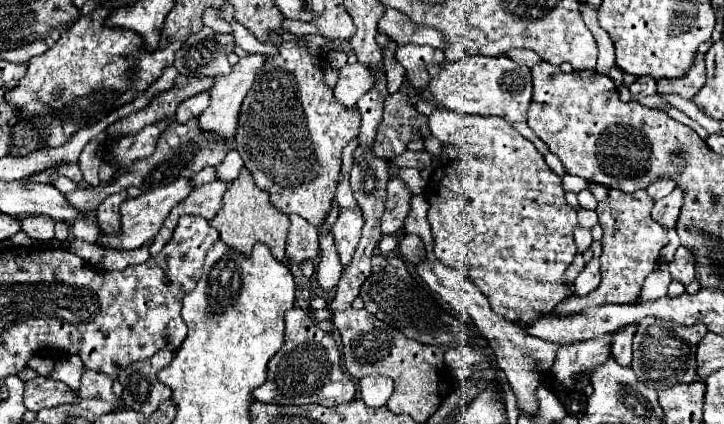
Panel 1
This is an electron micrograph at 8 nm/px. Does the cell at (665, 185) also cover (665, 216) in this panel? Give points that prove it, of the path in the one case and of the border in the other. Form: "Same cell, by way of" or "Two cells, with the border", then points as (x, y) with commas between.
Two cells, with the border (655, 201), (665, 198), (666, 196), (668, 196), (668, 194), (670, 194), (670, 192), (672, 192), (672, 190), (674, 190), (674, 188), (677, 187)

